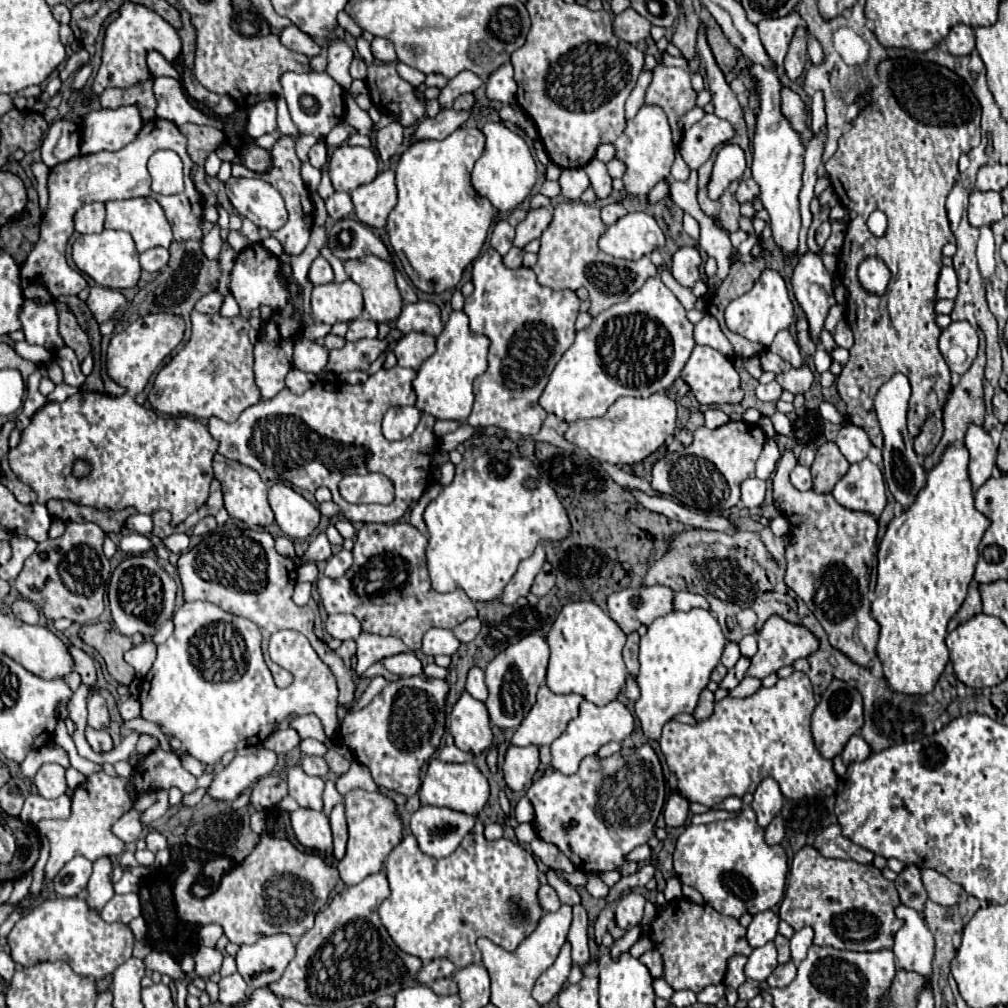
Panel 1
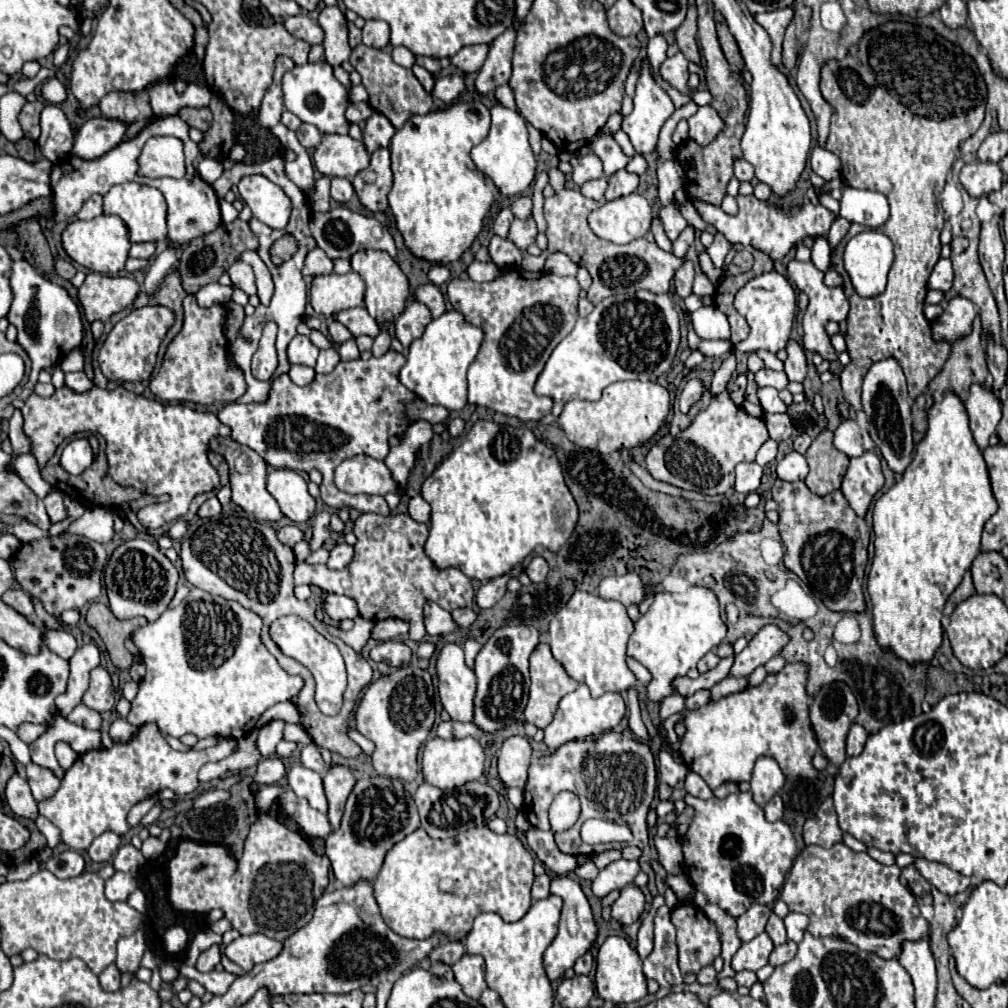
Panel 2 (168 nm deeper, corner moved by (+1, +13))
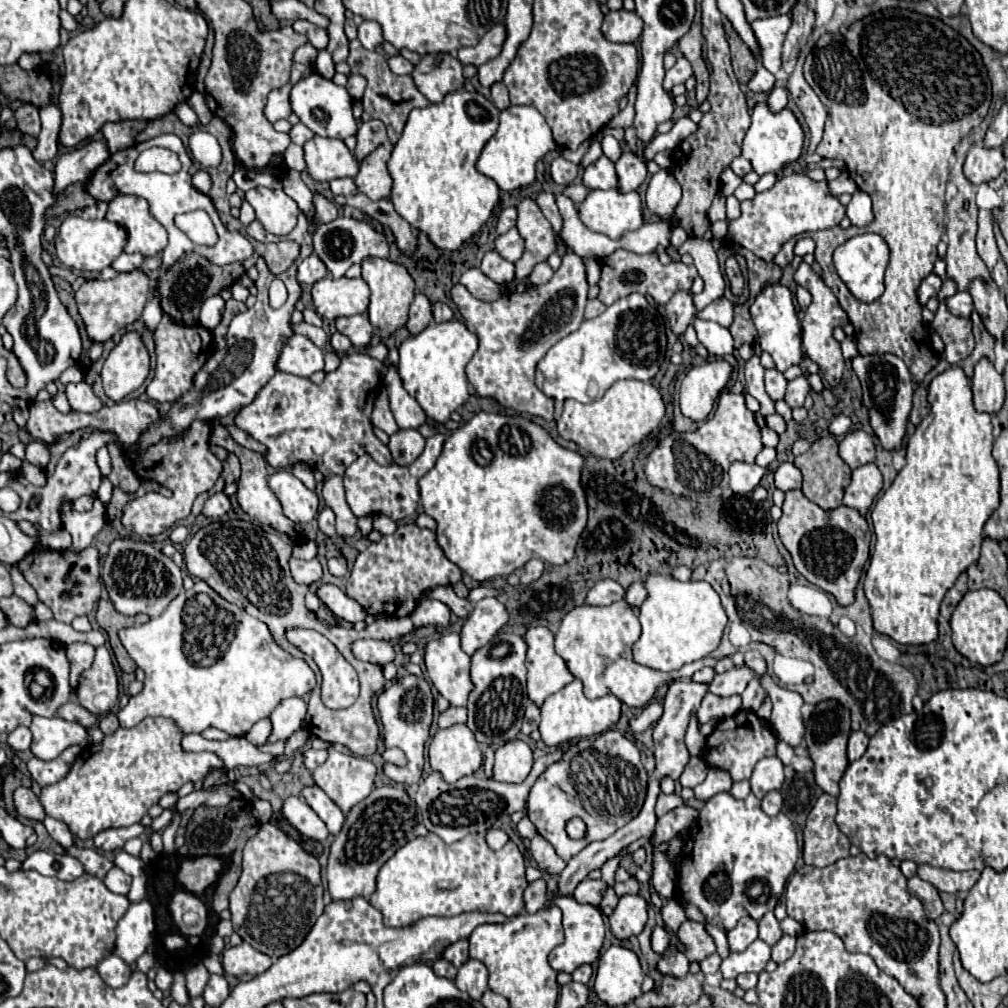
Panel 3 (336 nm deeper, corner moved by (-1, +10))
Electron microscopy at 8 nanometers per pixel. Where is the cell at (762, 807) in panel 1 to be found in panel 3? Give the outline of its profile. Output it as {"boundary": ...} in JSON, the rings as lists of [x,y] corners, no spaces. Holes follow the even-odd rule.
{"boundary":[[[766,757],[760,759],[754,767],[754,773],[750,777],[752,793],[762,799],[766,793],[780,789],[784,783],[784,765],[778,757]]]}

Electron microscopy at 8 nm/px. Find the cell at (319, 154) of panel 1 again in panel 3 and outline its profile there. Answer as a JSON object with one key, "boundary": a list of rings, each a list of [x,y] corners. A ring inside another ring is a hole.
{"boundary":[[[302,123],[294,125],[292,131],[290,131],[290,139],[292,139],[292,143],[296,143],[296,145],[304,145],[304,143],[310,141],[312,137],[314,137],[314,133],[312,133],[306,125],[302,125]]]}

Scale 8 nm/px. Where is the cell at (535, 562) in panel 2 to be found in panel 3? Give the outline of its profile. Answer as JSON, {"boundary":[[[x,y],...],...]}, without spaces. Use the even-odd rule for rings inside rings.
{"boundary":[[[530,559],[530,561],[524,565],[524,571],[522,571],[522,575],[520,575],[522,585],[528,585],[528,583],[540,579],[542,571],[544,571],[544,563],[542,563],[540,559]]]}

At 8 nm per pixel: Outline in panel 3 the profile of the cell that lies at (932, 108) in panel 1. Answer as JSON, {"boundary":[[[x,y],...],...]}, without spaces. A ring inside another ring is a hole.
{"boundary":[[[890,9],[890,11],[880,11],[880,13],[874,13],[858,23],[854,23],[846,33],[834,33],[834,35],[822,35],[816,43],[816,47],[812,49],[812,53],[806,57],[806,63],[804,63],[804,77],[806,81],[810,83],[810,87],[816,91],[816,95],[820,97],[820,101],[826,105],[828,109],[828,121],[826,121],[826,127],[824,127],[824,137],[816,149],[818,155],[822,155],[826,159],[840,159],[846,163],[846,169],[850,173],[850,177],[856,181],[858,189],[862,189],[864,193],[868,193],[872,197],[872,203],[874,203],[874,221],[860,229],[860,227],[848,227],[848,229],[840,229],[840,227],[832,227],[832,229],[826,229],[826,231],[814,231],[814,233],[808,233],[808,235],[800,235],[800,237],[792,237],[788,243],[784,243],[784,247],[780,249],[780,253],[776,255],[774,263],[778,263],[780,267],[788,265],[794,258],[793,249],[798,239],[802,237],[810,237],[814,239],[816,243],[815,260],[820,265],[826,281],[826,285],[834,291],[834,295],[838,297],[838,303],[840,307],[846,311],[846,315],[850,317],[850,323],[854,325],[854,331],[856,331],[856,345],[858,345],[858,353],[860,355],[886,355],[886,353],[894,353],[900,357],[900,351],[902,351],[902,359],[912,375],[912,381],[916,385],[922,383],[922,379],[926,377],[926,373],[930,369],[936,367],[938,363],[938,355],[934,353],[932,349],[932,341],[930,341],[930,333],[928,333],[928,327],[922,323],[922,305],[918,303],[918,287],[922,283],[922,279],[926,275],[932,273],[934,269],[934,261],[938,257],[936,253],[936,245],[940,243],[940,237],[944,233],[944,189],[946,189],[946,183],[948,183],[948,173],[950,173],[950,157],[956,149],[956,145],[960,143],[960,139],[964,135],[968,135],[974,125],[980,125],[982,119],[986,117],[988,113],[988,107],[990,107],[990,99],[992,99],[992,89],[990,89],[990,79],[988,79],[988,73],[986,73],[986,67],[980,59],[980,53],[962,37],[958,35],[954,29],[950,29],[948,25],[944,25],[942,21],[938,19],[932,19],[932,17],[926,17],[926,15],[920,15],[920,13],[914,13],[910,9]],[[864,231],[870,231],[870,233],[878,233],[880,237],[884,237],[884,241],[888,243],[890,247],[890,265],[886,269],[886,291],[884,295],[874,301],[874,303],[862,303],[858,299],[854,299],[848,291],[848,287],[842,283],[842,279],[838,277],[836,269],[834,269],[834,263],[832,263],[832,253],[838,245],[842,245],[844,241],[848,241],[850,237],[854,235],[860,235]]]}

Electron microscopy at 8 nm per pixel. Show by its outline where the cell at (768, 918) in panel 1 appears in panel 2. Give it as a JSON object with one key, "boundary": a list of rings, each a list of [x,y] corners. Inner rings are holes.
{"boundary":[[[752,904],[736,922],[738,922],[738,938],[742,942],[750,942],[754,936],[762,934],[766,928],[770,916],[770,908],[768,906],[760,906],[760,904]]]}

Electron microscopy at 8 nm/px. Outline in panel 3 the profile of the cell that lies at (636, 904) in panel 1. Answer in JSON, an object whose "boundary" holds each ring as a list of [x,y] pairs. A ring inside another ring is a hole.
{"boundary":[[[624,895],[618,901],[618,907],[608,917],[610,929],[618,939],[628,939],[632,935],[640,935],[642,927],[648,921],[646,913],[648,905],[640,895]]]}

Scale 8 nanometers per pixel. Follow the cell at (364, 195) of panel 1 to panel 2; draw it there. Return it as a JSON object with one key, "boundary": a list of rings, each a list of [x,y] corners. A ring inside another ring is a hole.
{"boundary":[[[380,148],[370,156],[370,166],[356,174],[352,180],[360,202],[372,212],[384,212],[388,208],[388,192],[392,188],[390,150]]]}

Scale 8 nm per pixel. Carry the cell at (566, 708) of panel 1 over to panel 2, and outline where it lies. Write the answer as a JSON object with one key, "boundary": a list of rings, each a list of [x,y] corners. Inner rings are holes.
{"boundary":[[[540,642],[530,656],[530,696],[524,710],[528,722],[546,728],[556,712],[560,698],[578,688],[578,682],[564,672],[564,666],[552,656],[548,644]]]}

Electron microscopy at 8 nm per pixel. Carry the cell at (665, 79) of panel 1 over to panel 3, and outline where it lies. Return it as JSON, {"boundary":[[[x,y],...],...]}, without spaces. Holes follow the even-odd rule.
{"boundary":[[[678,55],[676,65],[674,65],[672,69],[666,71],[666,77],[664,77],[664,89],[670,93],[670,89],[672,89],[674,85],[678,85],[678,83],[686,83],[690,77],[692,77],[692,67],[690,67],[688,59],[682,57],[682,55]]]}

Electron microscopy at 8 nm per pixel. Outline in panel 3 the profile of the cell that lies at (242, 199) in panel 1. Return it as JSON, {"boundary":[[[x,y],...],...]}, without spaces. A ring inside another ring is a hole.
{"boundary":[[[254,187],[246,191],[246,201],[254,207],[256,219],[266,231],[284,237],[296,227],[298,205],[284,191],[274,191],[268,187]]]}

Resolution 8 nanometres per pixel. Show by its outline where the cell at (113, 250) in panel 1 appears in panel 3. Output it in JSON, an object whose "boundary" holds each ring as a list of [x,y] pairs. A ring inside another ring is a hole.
{"boundary":[[[70,215],[64,219],[56,239],[56,255],[66,267],[74,267],[84,273],[100,273],[102,269],[110,267],[112,261],[124,251],[126,247],[126,231],[118,223],[110,223],[108,219],[82,219],[78,215]]]}

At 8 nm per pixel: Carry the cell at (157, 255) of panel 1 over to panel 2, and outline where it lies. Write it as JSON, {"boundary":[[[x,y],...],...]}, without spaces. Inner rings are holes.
{"boundary":[[[142,242],[142,244],[132,244],[128,256],[130,258],[150,258],[156,252],[156,246],[152,242]]]}

